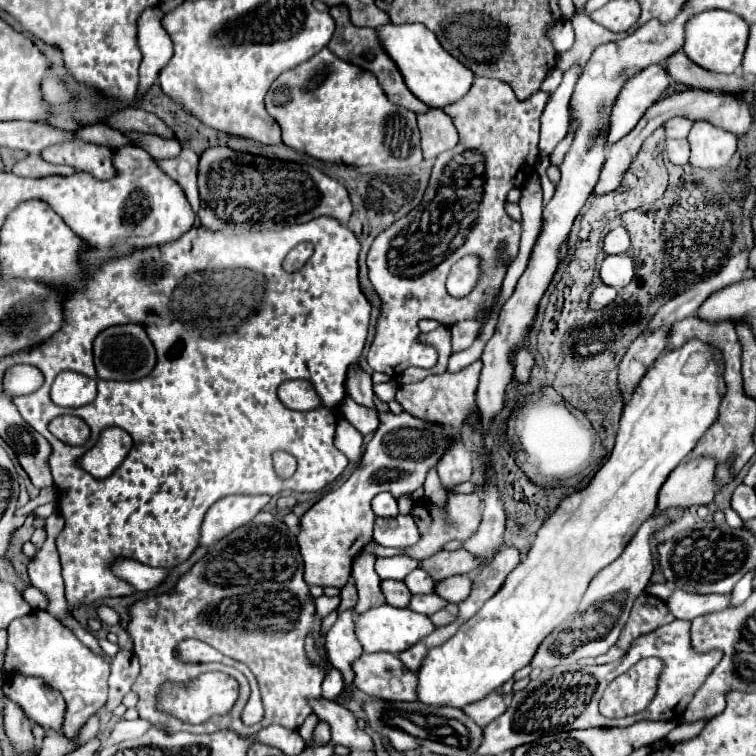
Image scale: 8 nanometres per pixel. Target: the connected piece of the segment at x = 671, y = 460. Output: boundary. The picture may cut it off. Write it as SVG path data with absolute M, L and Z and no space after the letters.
M690 338L680 348L666 350L654 360L622 410L616 444L608 462L596 472L584 490L566 496L544 520L536 532L536 540L528 552L528 558L508 574L504 586L480 608L480 612L462 624L458 632L444 644L428 650L416 674L418 702L426 706L464 708L466 704L486 698L490 692L508 682L516 670L530 664L540 642L578 610L590 580L624 552L638 526L656 512L662 484L666 482L668 474L688 458L696 442L716 422L724 394L726 382L722 352L698 338Z

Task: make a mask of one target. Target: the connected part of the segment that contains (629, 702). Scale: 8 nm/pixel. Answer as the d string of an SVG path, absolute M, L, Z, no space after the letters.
M646 658L616 678L600 700L602 716L622 718L644 710L656 694L656 678L660 670L662 662L658 658Z

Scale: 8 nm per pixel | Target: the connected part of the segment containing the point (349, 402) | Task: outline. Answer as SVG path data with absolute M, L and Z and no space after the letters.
M350 396L342 400L342 414L362 436L372 434L378 428L378 416L374 410L364 410L364 406L356 404Z

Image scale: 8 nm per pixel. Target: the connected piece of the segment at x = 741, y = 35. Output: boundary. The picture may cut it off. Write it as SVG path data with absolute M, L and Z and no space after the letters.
M706 10L688 20L684 52L688 58L692 58L692 62L696 62L698 66L710 72L734 74L742 66L744 50L748 44L748 34L750 34L750 24L738 14L728 12L728 10Z

